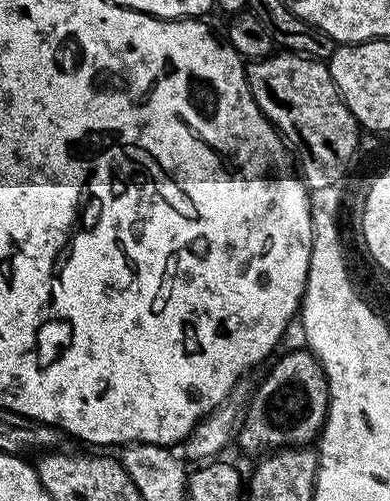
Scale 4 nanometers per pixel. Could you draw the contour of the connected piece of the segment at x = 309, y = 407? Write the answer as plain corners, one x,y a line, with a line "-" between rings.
301,349
282,356
269,371
260,388
251,392
244,423
240,427
238,447
240,443
246,454
264,457
285,447
311,444
324,430
324,420
328,418
329,396
324,366
311,351

